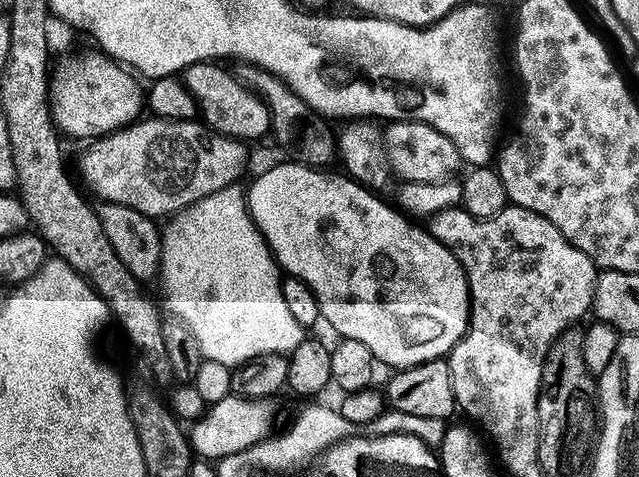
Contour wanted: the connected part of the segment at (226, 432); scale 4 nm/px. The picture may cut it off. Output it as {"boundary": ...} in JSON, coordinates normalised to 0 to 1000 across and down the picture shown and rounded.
{"boundary":[[[357,826],[333,843],[319,872],[308,876],[296,897],[296,931],[302,948],[318,964],[341,966],[360,952],[385,945],[391,935],[424,914],[435,870],[430,834],[393,839],[374,826]]]}

